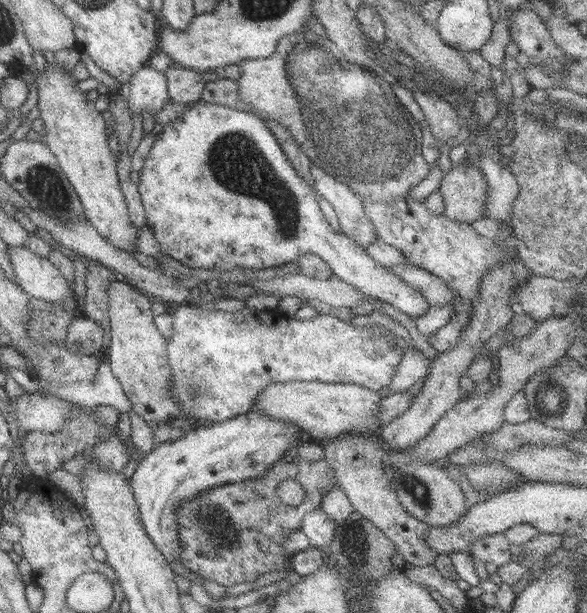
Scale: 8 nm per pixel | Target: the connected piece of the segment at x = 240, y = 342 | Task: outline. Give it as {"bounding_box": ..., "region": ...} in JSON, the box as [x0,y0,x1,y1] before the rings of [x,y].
{"bounding_box":[167,303,403,423],"region":[[[180,303],[171,307],[170,314],[173,319],[173,334],[167,342],[168,346],[168,365],[170,365],[172,389],[171,398],[182,408],[182,411],[186,412],[186,417],[190,420],[208,419],[212,423],[220,423],[229,419],[234,419],[238,415],[250,412],[253,409],[253,405],[257,400],[257,395],[265,388],[269,383],[276,382],[289,382],[289,381],[321,381],[326,383],[351,383],[352,385],[361,385],[366,389],[380,392],[380,389],[388,388],[391,384],[392,378],[396,368],[400,366],[400,361],[403,359],[403,350],[397,343],[393,342],[393,338],[399,337],[398,334],[392,334],[386,331],[383,334],[373,334],[366,326],[354,326],[350,322],[340,320],[332,316],[330,313],[324,311],[319,312],[316,318],[308,320],[296,320],[294,317],[288,317],[281,313],[276,308],[258,310],[257,308],[245,307],[243,310],[237,312],[224,312],[223,310],[207,311],[200,308],[200,303],[186,304]]]}

